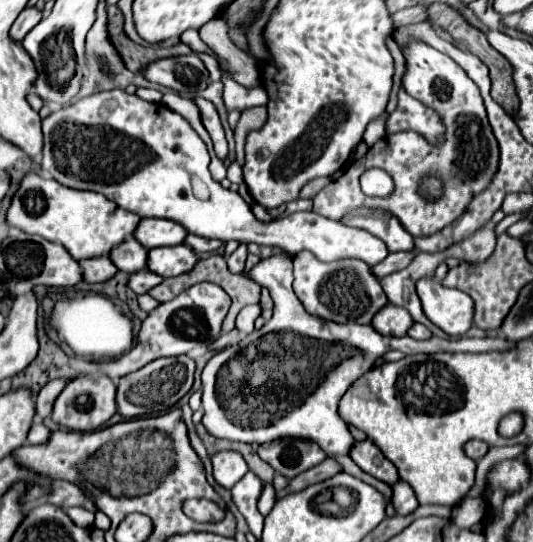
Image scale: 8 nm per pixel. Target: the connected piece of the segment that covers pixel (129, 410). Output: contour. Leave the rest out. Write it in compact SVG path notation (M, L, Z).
M189 356L159 358L159 360L149 362L147 366L139 368L137 372L131 372L119 380L119 384L117 384L117 412L123 418L165 414L191 390L193 372L195 372L195 362Z

